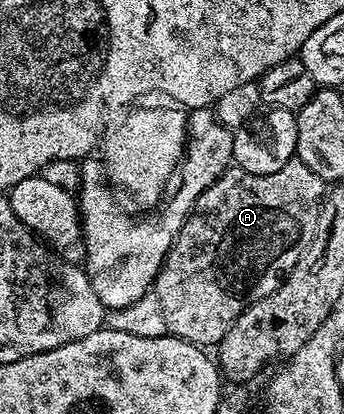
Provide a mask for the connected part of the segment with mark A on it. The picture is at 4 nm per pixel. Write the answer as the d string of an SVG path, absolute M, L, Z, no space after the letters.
M298 160L283 164L279 172L271 172L267 176L243 172L243 168L235 165L225 170L223 176L219 176L219 180L215 180L215 184L211 184L211 188L207 188L207 192L203 192L203 196L199 196L199 200L193 205L189 219L185 221L183 228L179 228L179 236L175 236L157 274L157 281L153 283L152 293L156 294L159 300L159 308L163 308L163 324L166 331L174 338L182 338L184 342L192 342L202 348L213 348L221 343L237 317L251 304L263 300L263 296L271 296L271 292L275 292L275 288L279 288L281 281L289 275L291 268L299 264L299 256L303 256L303 252L309 247L310 238L317 230L317 214L321 211L321 203L324 202L326 193L327 182L317 176L307 164Z

